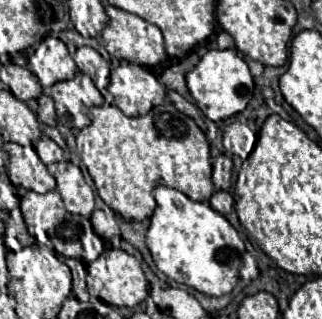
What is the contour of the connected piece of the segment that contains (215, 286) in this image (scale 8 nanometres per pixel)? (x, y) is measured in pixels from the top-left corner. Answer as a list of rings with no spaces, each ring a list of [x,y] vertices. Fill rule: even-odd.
[[[159,185],[153,189],[153,197],[157,207],[151,215],[147,247],[157,269],[169,279],[189,285],[205,295],[219,297],[229,293],[239,279],[241,257],[245,253],[245,245],[237,229],[221,213],[211,209],[209,203],[193,201],[177,189]]]

